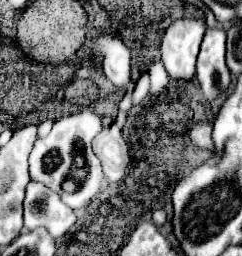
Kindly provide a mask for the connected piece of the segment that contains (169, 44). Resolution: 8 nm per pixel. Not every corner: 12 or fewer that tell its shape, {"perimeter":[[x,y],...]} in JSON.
{"perimeter":[[176,20],[162,38],[162,64],[190,82],[206,24]]}

